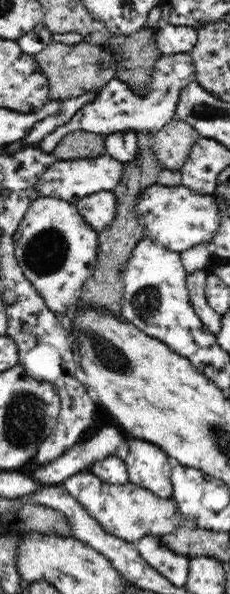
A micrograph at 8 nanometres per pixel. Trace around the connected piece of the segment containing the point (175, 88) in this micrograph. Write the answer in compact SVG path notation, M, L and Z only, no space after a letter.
M190 52L161 54L156 60L152 83L145 96L136 96L127 84L113 78L102 90L94 94L92 101L80 107L68 123L60 125L52 133L46 135L40 142L40 148L46 153L52 153L63 137L78 130L103 135L116 131L147 131L155 134L166 123L175 119L174 109L176 109L180 91L195 80L196 74Z

